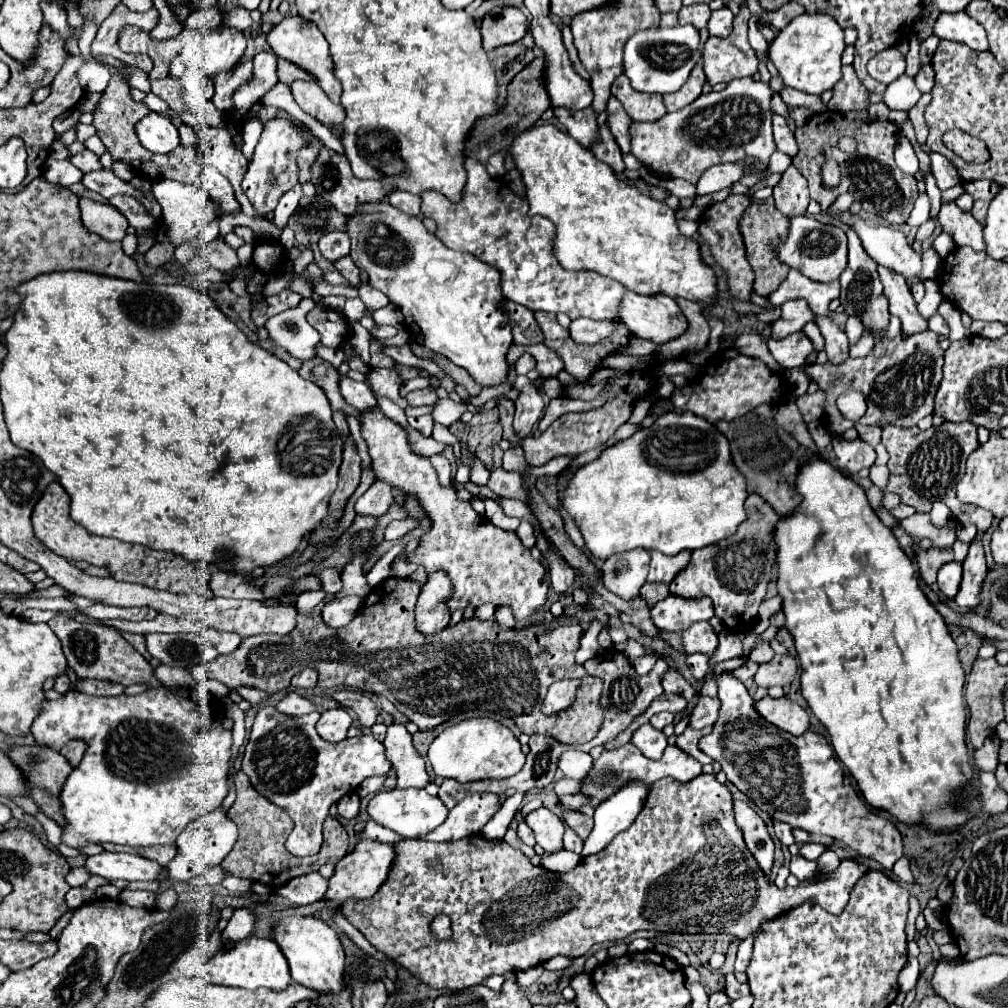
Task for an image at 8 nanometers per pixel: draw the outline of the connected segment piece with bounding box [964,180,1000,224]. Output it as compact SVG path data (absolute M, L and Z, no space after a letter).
M974 180L974 182L966 182L964 188L966 188L966 192L972 194L972 198L974 198L974 208L972 208L974 218L976 218L980 224L984 224L984 222L986 222L988 206L990 206L992 198L1000 192L1000 184L988 182L988 180Z

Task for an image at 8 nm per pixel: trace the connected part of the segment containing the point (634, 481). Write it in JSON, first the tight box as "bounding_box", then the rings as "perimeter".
{"bounding_box":[564,412,748,560],"perimeter":[[[666,412],[652,428],[638,430],[628,440],[604,450],[598,460],[582,466],[564,490],[564,508],[576,520],[586,548],[596,558],[606,560],[616,552],[634,548],[676,556],[682,550],[692,552],[730,538],[748,518],[744,510],[746,498],[746,480],[732,462],[728,438],[692,412]]]}

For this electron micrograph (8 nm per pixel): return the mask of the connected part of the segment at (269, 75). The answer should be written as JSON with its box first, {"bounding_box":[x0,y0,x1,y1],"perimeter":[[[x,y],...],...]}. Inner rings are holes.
{"bounding_box":[226,52,288,124],"perimeter":[[[260,52],[254,56],[252,62],[254,62],[254,72],[252,72],[254,76],[232,94],[234,108],[226,112],[226,120],[230,120],[232,124],[244,124],[258,118],[262,120],[262,124],[266,124],[268,120],[274,118],[288,118],[284,110],[264,104],[264,94],[272,90],[278,82],[276,54]]]}

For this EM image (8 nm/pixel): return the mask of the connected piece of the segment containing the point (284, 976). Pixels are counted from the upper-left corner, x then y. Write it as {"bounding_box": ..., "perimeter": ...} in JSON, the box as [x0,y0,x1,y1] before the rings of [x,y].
{"bounding_box":[208,936,290,990],"perimeter":[[[248,936],[236,944],[228,944],[220,952],[216,952],[208,962],[208,974],[210,982],[222,984],[222,986],[240,986],[240,988],[272,988],[272,990],[284,990],[290,984],[290,970],[284,954],[270,938],[258,938]]]}

